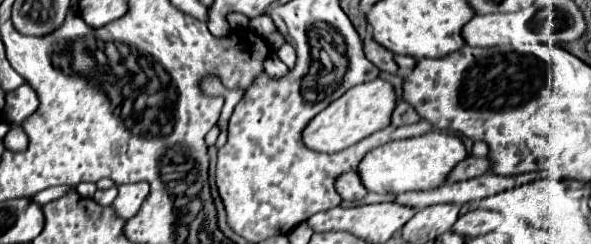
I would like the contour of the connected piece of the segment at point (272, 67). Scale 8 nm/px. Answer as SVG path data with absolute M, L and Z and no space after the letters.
M272 53L272 59L268 59L268 63L266 63L266 75L280 79L280 77L288 75L288 71L290 71L290 69L288 69L284 63L280 63L278 55Z

